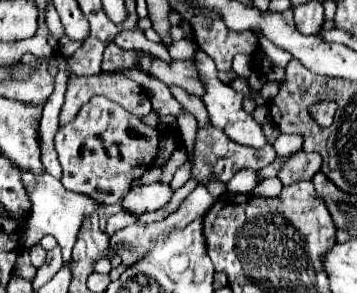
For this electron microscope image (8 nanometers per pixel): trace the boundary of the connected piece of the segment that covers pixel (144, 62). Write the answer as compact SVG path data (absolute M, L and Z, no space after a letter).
M136 52L138 64L136 68L144 74L150 74L152 78L162 80L164 84L176 84L182 86L186 92L202 96L202 84L198 80L198 72L192 60L172 60L164 62L158 56L152 56L150 52Z

